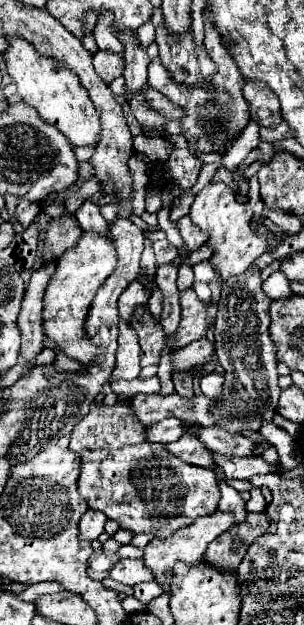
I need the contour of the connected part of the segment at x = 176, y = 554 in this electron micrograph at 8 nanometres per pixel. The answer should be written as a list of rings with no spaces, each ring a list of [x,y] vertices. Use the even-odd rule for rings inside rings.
[[[215,510],[211,516],[203,516],[199,520],[195,520],[191,526],[185,526],[185,528],[179,528],[175,534],[171,534],[169,538],[153,538],[147,546],[145,546],[145,564],[147,568],[153,570],[155,574],[155,580],[163,586],[163,588],[169,588],[169,580],[171,580],[171,570],[173,570],[173,564],[177,560],[181,562],[199,562],[207,550],[207,546],[219,536],[223,534],[225,530],[229,530],[231,526],[235,526],[235,516],[231,512],[221,512],[221,510]]]

